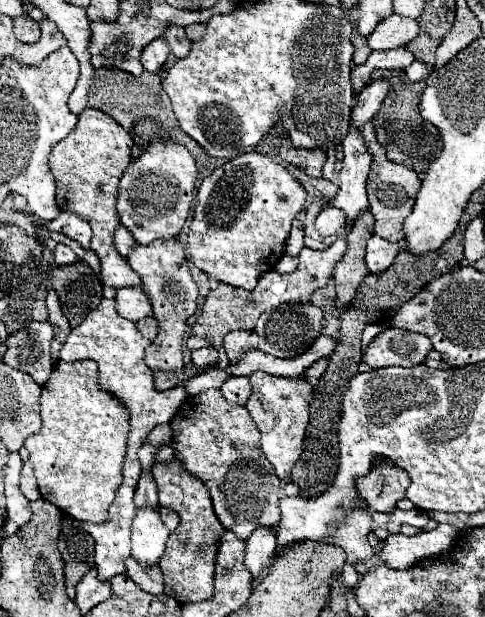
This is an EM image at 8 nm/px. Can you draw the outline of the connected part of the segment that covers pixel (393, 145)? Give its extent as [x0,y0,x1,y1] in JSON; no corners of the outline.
[372,70,442,172]

